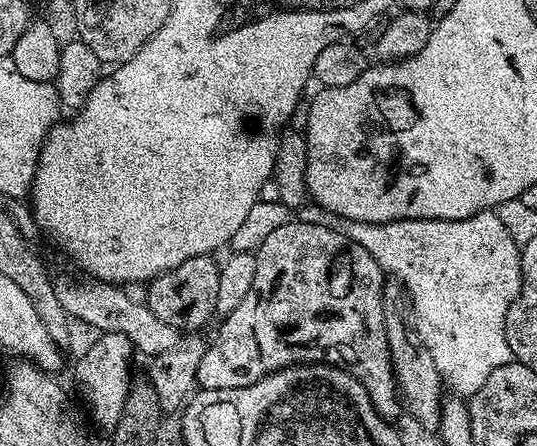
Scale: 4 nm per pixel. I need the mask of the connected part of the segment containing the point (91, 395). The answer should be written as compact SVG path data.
M104 332L97 338L99 340L88 345L86 353L79 358L74 368L74 380L95 426L112 430L120 422L124 402L132 387L130 355L135 355L136 349L130 339L119 332Z

